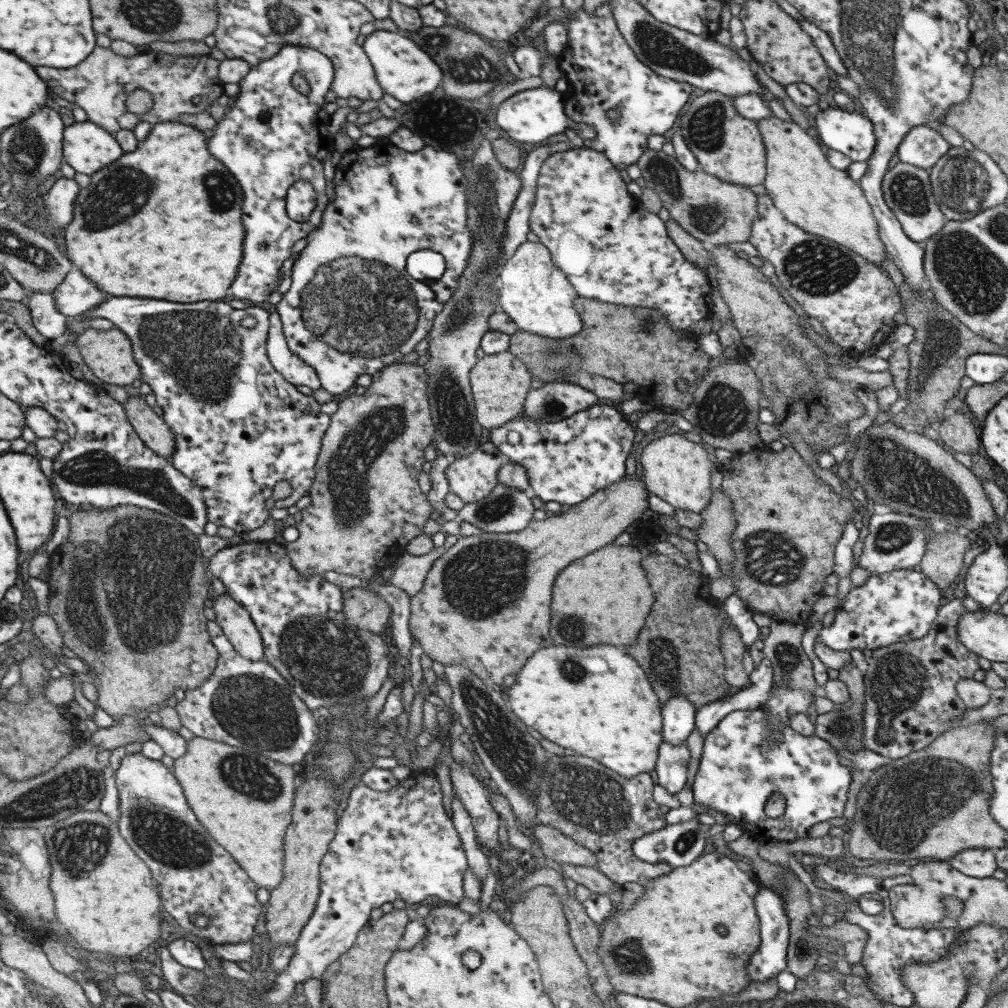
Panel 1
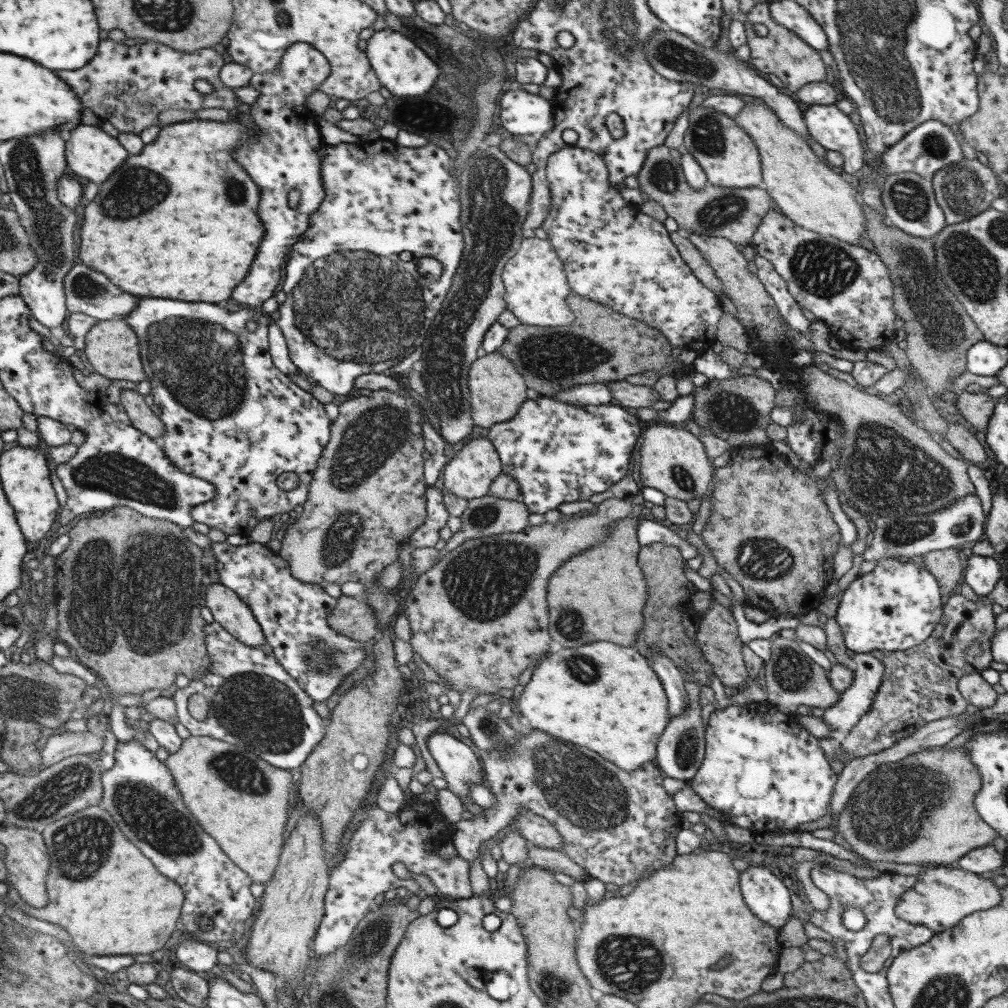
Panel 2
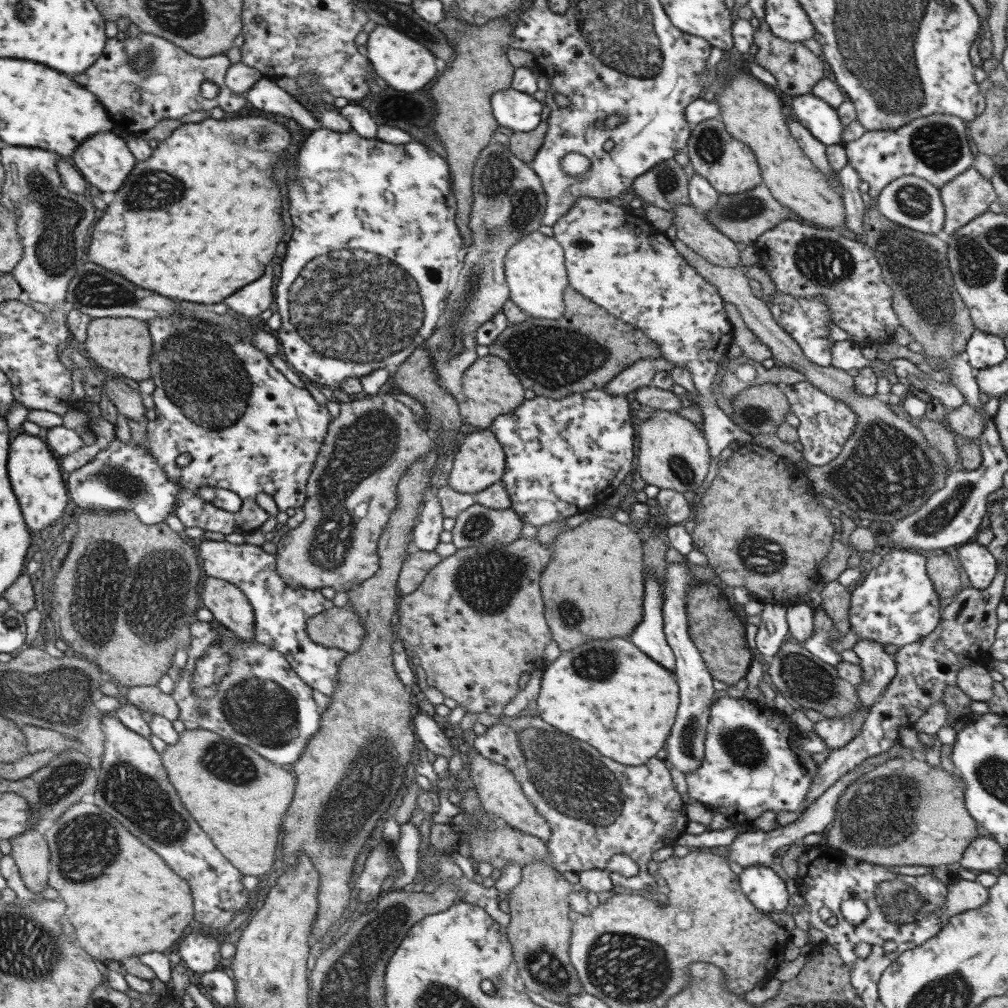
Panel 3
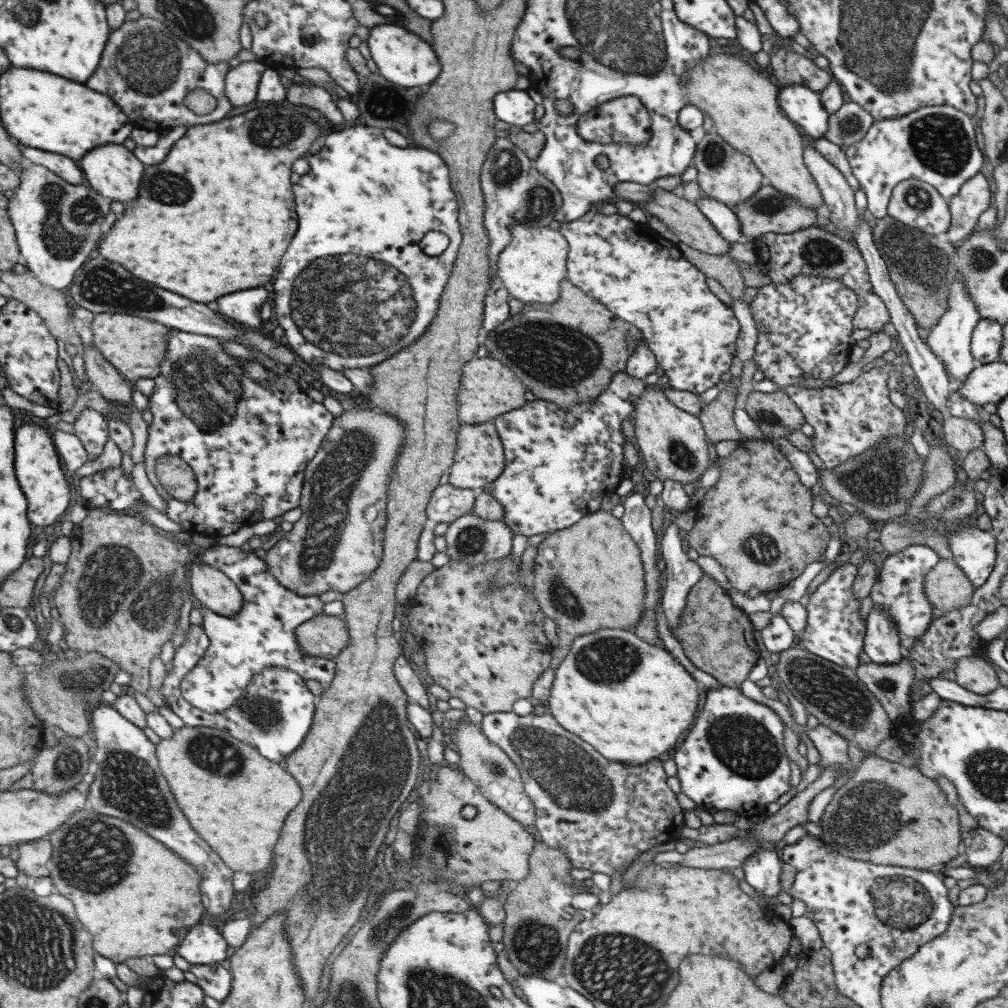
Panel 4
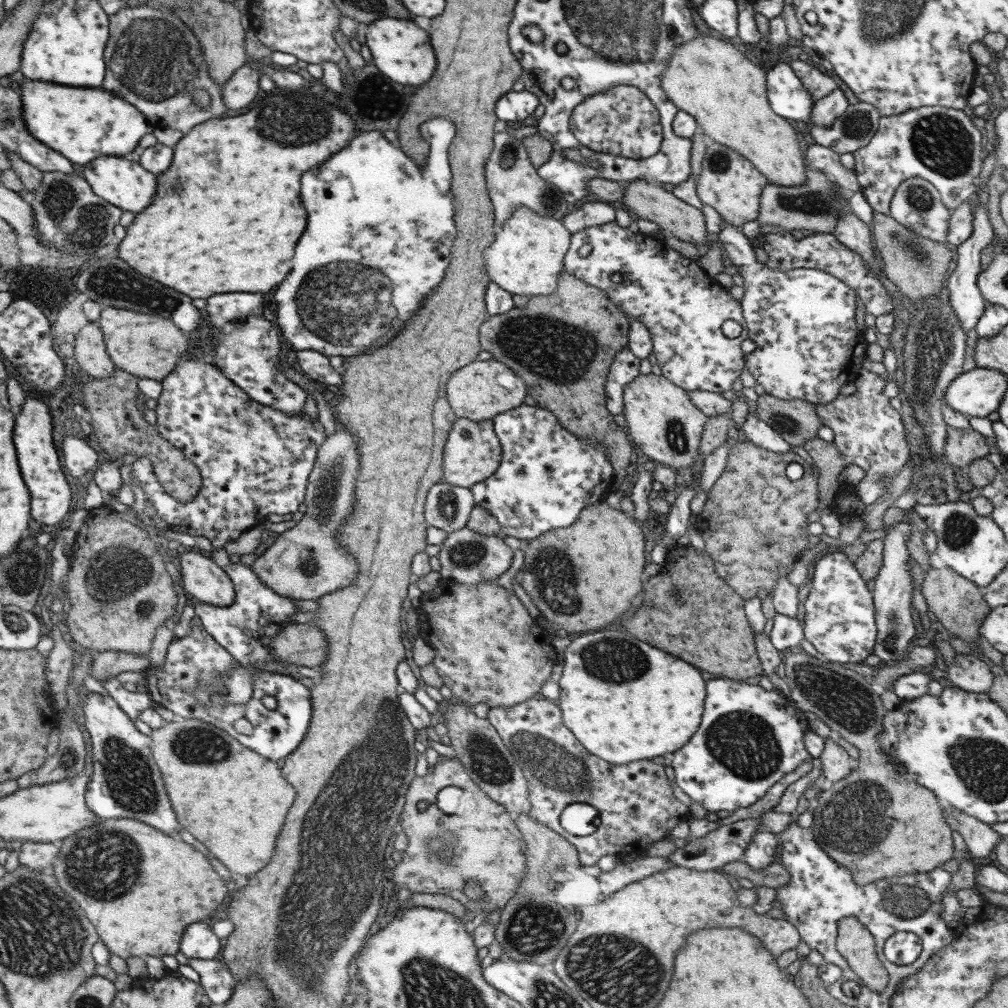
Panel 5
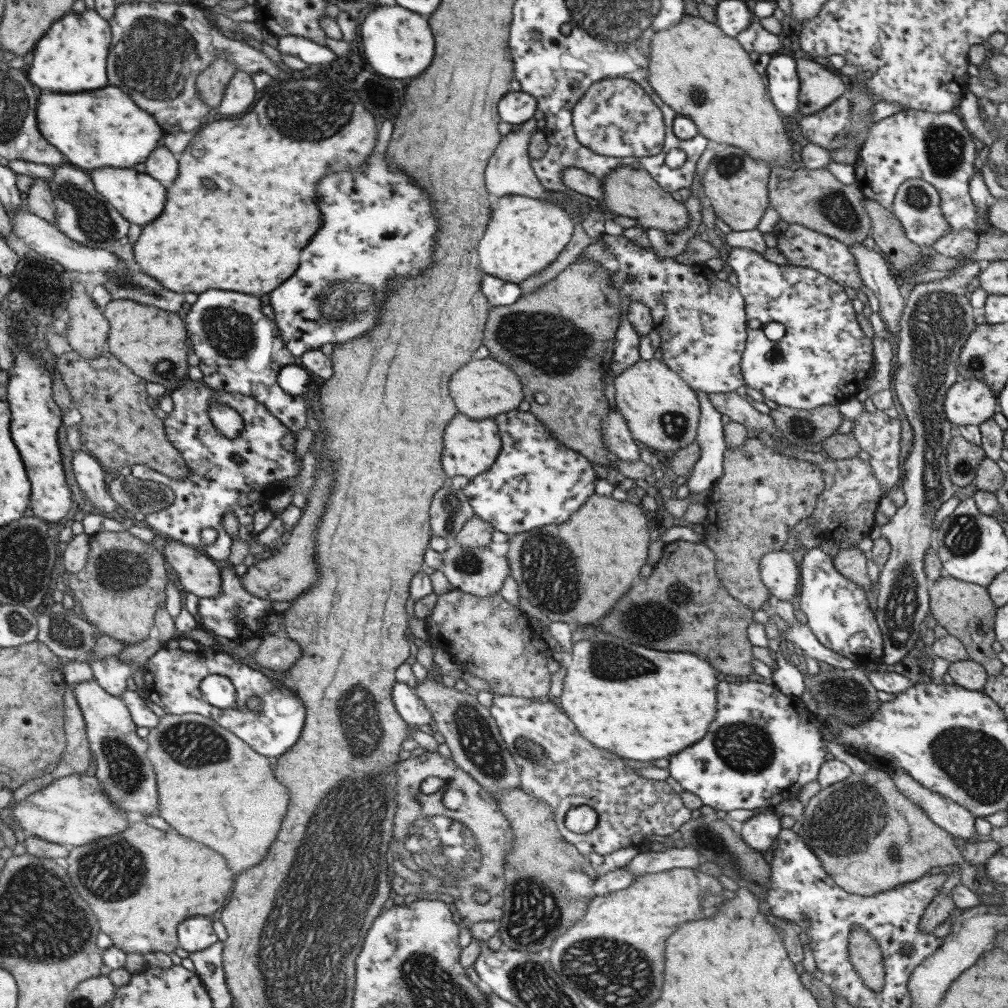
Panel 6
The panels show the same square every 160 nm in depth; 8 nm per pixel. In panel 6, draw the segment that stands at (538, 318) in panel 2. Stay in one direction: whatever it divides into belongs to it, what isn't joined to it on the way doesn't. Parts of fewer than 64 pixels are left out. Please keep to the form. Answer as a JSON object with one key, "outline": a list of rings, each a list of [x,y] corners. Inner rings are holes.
{"outline":[[[505,195],[495,202],[477,245],[481,270],[485,275],[517,284],[528,276],[544,274],[543,268],[557,258],[572,236],[573,223],[568,213],[555,202],[521,195]]]}

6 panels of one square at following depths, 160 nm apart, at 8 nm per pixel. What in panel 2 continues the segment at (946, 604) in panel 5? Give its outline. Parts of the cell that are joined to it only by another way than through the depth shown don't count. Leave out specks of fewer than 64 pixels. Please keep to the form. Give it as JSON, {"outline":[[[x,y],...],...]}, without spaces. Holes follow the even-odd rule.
{"outline":[[[955,546],[954,548],[947,548],[942,551],[931,551],[922,555],[922,565],[925,570],[929,571],[937,581],[940,593],[943,595],[949,594],[955,588],[955,584],[959,582],[959,578],[962,578],[961,563],[958,561],[956,549],[960,549],[960,546]]]}

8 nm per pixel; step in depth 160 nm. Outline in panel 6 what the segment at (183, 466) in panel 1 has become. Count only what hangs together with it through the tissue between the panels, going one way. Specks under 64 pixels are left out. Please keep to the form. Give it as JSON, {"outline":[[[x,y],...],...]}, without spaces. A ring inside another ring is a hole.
{"outline":[[[186,380],[184,384],[171,389],[169,396],[172,398],[172,410],[166,414],[162,421],[166,439],[178,450],[185,467],[187,467],[187,478],[183,480],[169,480],[166,475],[159,474],[144,465],[131,466],[130,475],[138,480],[150,481],[154,486],[167,486],[173,494],[171,505],[151,513],[144,514],[143,524],[149,525],[149,528],[158,534],[166,536],[168,540],[177,540],[179,543],[194,546],[202,551],[210,559],[226,560],[230,553],[230,546],[233,538],[225,532],[223,528],[223,514],[233,512],[239,526],[237,526],[237,538],[239,541],[249,541],[252,534],[253,513],[257,510],[267,508],[267,502],[277,492],[289,491],[291,496],[299,493],[302,496],[307,495],[307,487],[300,485],[290,488],[284,484],[285,480],[293,480],[297,477],[302,465],[297,466],[293,454],[293,443],[296,434],[291,432],[286,426],[281,424],[259,401],[252,396],[241,396],[241,394],[227,393],[211,390],[202,380],[192,383]],[[214,399],[229,408],[233,408],[242,418],[243,429],[238,437],[227,438],[219,434],[217,429],[211,425],[207,417],[207,400]],[[203,528],[211,528],[217,533],[217,538],[213,544],[205,545],[201,543],[199,533]]]}

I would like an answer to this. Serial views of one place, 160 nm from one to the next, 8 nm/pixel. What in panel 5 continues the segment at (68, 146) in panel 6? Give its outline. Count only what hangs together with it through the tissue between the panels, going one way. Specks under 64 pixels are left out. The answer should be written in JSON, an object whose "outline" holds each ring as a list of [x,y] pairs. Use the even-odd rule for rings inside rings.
{"outline":[[[23,79],[18,87],[22,92],[22,117],[30,135],[55,152],[63,152],[67,160],[79,166],[91,162],[95,156],[125,156],[137,146],[141,136],[153,129],[131,104],[103,90],[67,88]]]}

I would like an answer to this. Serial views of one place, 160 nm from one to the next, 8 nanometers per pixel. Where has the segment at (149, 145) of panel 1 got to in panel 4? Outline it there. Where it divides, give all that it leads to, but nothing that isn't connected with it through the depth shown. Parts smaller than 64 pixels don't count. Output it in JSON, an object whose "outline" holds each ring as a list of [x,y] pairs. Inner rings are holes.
{"outline":[[[269,104],[269,106],[265,106],[265,108],[253,108],[253,110],[249,110],[249,112],[244,111],[243,114],[239,114],[238,116],[222,119],[219,122],[209,123],[209,124],[197,124],[190,127],[187,127],[187,130],[184,132],[181,138],[177,139],[177,142],[171,146],[171,150],[167,152],[167,156],[165,156],[165,160],[161,162],[161,164],[154,164],[153,166],[145,166],[143,172],[143,178],[141,178],[141,184],[139,184],[139,192],[137,192],[137,198],[133,198],[131,202],[127,202],[127,206],[125,206],[125,212],[123,212],[123,216],[113,224],[113,228],[103,236],[103,242],[99,244],[99,250],[95,252],[101,252],[101,254],[94,254],[96,256],[103,256],[104,260],[111,260],[111,262],[117,262],[117,264],[121,264],[127,272],[131,272],[133,276],[137,276],[137,278],[141,278],[141,280],[145,280],[145,282],[151,282],[151,284],[155,284],[157,288],[165,288],[165,290],[169,290],[169,292],[175,292],[175,294],[179,294],[179,296],[185,296],[185,298],[189,298],[189,300],[193,300],[193,302],[211,302],[211,300],[217,300],[219,296],[225,296],[225,294],[229,294],[229,292],[237,292],[237,290],[243,290],[243,288],[257,288],[257,286],[263,286],[265,282],[269,282],[271,280],[271,276],[273,276],[273,272],[275,272],[275,268],[277,268],[277,264],[279,264],[279,258],[281,258],[281,254],[285,252],[285,248],[287,248],[287,244],[289,244],[289,240],[291,240],[291,236],[295,234],[295,228],[297,228],[297,216],[295,216],[295,204],[293,204],[293,192],[291,192],[291,182],[289,182],[289,174],[291,174],[291,164],[293,164],[293,160],[295,158],[304,158],[307,154],[309,154],[309,146],[314,140],[317,138],[321,139],[323,136],[323,130],[321,130],[321,126],[317,126],[313,120],[309,120],[305,114],[301,114],[301,112],[297,112],[297,110],[291,110],[291,108],[283,108],[283,106],[275,106],[275,104]]]}

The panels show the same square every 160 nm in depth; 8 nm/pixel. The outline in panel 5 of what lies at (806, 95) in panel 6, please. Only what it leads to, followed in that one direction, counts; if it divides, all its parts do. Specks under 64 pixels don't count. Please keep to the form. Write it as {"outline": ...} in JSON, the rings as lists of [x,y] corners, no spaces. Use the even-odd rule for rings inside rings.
{"outline":[[[793,60],[789,66],[795,76],[798,76],[803,88],[809,93],[813,102],[827,96],[827,94],[837,88],[833,79],[821,72],[819,66],[809,65],[801,62],[801,60]]]}

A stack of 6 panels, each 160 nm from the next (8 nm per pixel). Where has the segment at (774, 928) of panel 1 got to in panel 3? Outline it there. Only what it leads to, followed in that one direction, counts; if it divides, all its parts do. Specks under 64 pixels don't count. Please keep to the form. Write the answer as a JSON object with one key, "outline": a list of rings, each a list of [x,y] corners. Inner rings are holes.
{"outline":[[[765,865],[743,867],[738,883],[747,900],[762,913],[783,912],[788,905],[785,881]]]}

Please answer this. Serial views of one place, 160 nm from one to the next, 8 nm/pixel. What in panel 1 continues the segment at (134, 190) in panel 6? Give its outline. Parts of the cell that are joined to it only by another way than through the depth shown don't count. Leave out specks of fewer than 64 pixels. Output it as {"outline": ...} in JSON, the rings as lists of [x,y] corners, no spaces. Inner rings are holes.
{"outline":[[[74,122],[63,131],[63,162],[90,176],[121,156],[114,135],[91,122]]]}

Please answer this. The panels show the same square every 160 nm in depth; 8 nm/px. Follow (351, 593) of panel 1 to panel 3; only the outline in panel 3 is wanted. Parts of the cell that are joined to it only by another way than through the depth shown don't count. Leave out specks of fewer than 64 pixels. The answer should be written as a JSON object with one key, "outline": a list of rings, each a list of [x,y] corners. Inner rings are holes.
{"outline":[[[345,604],[339,608],[333,606],[306,620],[307,636],[317,644],[329,648],[340,648],[352,653],[359,648],[364,628],[358,616]]]}

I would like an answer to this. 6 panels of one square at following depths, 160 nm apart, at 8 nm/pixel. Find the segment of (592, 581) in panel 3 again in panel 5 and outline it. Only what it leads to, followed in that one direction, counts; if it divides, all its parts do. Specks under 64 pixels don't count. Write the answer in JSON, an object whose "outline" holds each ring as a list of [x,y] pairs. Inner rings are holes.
{"outline":[[[604,501],[582,508],[575,524],[529,539],[522,543],[522,548],[523,563],[520,570],[523,570],[524,577],[521,588],[543,617],[566,630],[570,636],[574,634],[569,632],[603,628],[627,612],[631,598],[641,590],[641,572],[648,561],[648,546],[644,542],[642,528],[622,511],[607,506]]]}

